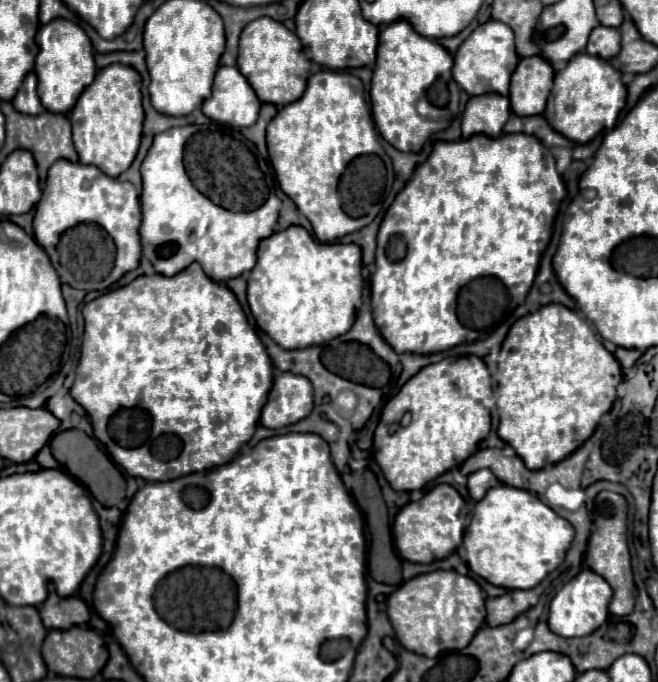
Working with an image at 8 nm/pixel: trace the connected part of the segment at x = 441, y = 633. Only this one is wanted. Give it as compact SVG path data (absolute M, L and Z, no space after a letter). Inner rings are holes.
M435 570L403 582L387 602L397 640L411 652L435 658L443 650L465 648L485 620L485 596L479 584L455 570Z

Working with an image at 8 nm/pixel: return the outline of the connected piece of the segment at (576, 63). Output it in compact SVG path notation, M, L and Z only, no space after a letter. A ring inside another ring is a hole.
M579 52L563 70L555 74L555 84L543 116L549 120L549 124L553 124L555 132L561 132L565 138L577 144L585 144L597 134L615 128L619 112L625 106L625 98L627 90L621 82L621 74L605 60Z

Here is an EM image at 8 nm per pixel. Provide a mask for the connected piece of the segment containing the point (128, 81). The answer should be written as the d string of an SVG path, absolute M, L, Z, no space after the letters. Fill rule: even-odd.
M111 64L97 72L93 84L85 88L81 100L71 110L73 144L81 164L95 164L101 172L117 178L137 156L143 126L141 76L125 64Z

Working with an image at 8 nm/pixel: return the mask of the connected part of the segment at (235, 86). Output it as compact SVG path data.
M221 66L215 74L213 94L203 104L203 114L229 126L251 126L257 120L261 102L237 66Z

